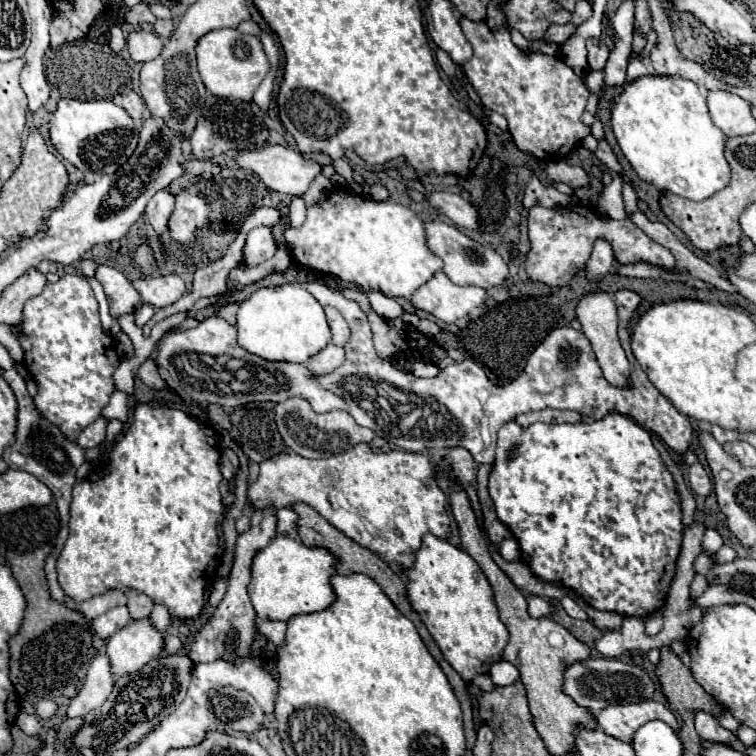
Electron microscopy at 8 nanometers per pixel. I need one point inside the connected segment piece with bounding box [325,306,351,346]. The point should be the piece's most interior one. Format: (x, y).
(339, 328)

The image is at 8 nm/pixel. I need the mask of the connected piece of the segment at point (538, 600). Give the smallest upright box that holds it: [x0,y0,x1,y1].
[527,594,553,618]

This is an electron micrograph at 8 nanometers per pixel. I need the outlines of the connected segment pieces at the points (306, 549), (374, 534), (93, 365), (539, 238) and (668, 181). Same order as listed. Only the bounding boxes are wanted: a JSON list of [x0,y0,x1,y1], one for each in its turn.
[[249,534,337,620],[247,444,449,570],[13,274,119,440],[527,204,675,288],[611,76,731,200]]

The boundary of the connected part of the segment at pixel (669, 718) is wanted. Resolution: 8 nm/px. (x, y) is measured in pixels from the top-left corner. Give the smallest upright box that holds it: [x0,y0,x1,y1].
[597,700,679,742]

